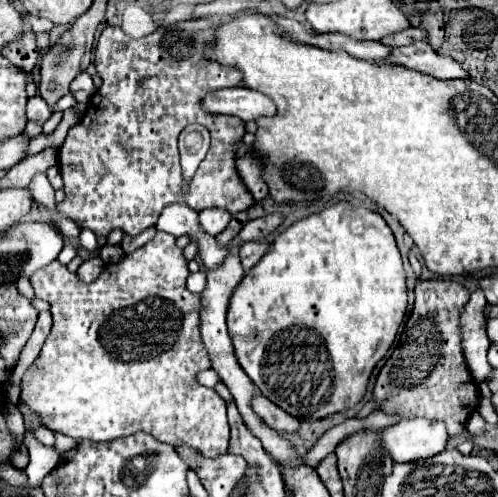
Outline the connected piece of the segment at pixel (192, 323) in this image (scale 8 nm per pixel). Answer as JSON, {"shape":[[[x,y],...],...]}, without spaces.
{"shape":[[[157,232],[151,242],[147,242],[139,250],[127,254],[123,262],[107,264],[103,268],[101,276],[95,282],[91,282],[91,284],[81,282],[79,276],[69,272],[67,266],[63,266],[59,260],[53,260],[45,268],[37,270],[31,276],[31,284],[35,288],[35,298],[47,300],[51,304],[53,328],[51,328],[51,332],[49,332],[49,336],[45,340],[41,356],[23,374],[23,380],[21,380],[21,402],[25,402],[31,410],[35,410],[35,414],[39,414],[41,424],[45,428],[49,428],[53,432],[61,432],[65,436],[71,436],[75,440],[85,440],[85,438],[87,440],[95,440],[95,442],[99,442],[99,440],[113,440],[113,438],[127,436],[127,434],[143,430],[143,432],[153,434],[161,442],[167,442],[167,444],[173,444],[173,446],[175,444],[191,446],[191,448],[199,450],[207,458],[215,458],[215,456],[221,456],[223,452],[227,452],[229,424],[227,424],[227,414],[225,414],[225,402],[219,398],[219,394],[213,388],[205,388],[205,386],[201,386],[195,380],[195,374],[199,370],[211,368],[211,360],[207,356],[207,350],[203,348],[203,340],[201,340],[201,332],[199,332],[201,298],[199,298],[199,294],[193,294],[193,292],[189,292],[185,288],[187,276],[189,276],[189,270],[187,270],[187,260],[183,258],[183,250],[177,248],[175,236],[171,236],[167,232]]]}

